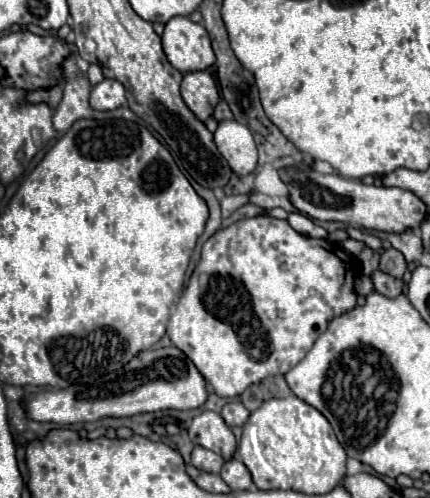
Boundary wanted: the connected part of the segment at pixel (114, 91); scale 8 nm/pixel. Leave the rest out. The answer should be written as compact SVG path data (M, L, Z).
M105 78L91 90L91 106L95 110L115 110L119 106L125 106L125 88L117 80Z

